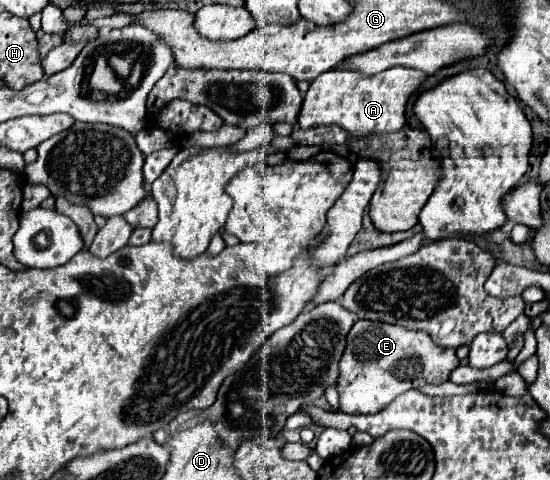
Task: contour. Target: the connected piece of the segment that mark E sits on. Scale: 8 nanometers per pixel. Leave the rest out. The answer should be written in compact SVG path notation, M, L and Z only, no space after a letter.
M358 320L350 330L340 364L340 378L336 384L340 392L340 408L346 414L380 412L390 404L390 400L410 388L446 382L458 364L460 360L456 358L456 350L438 346L428 332Z

